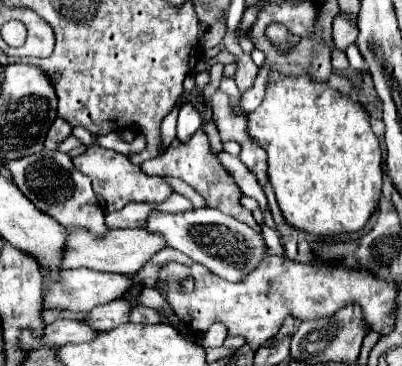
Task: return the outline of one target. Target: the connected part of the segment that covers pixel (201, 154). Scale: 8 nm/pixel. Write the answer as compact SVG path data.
M198 130L190 138L190 142L186 142L186 144L182 144L178 140L172 140L170 148L166 150L166 154L142 164L142 172L146 172L148 176L176 176L176 178L184 180L186 184L190 184L208 202L210 208L216 208L216 210L220 210L224 214L230 214L236 220L242 220L242 222L254 226L256 230L260 230L256 220L254 220L254 216L252 216L252 212L240 206L242 192L236 186L234 178L222 168L218 156L212 152L212 148L208 144L208 138L206 138L206 134L202 130Z

